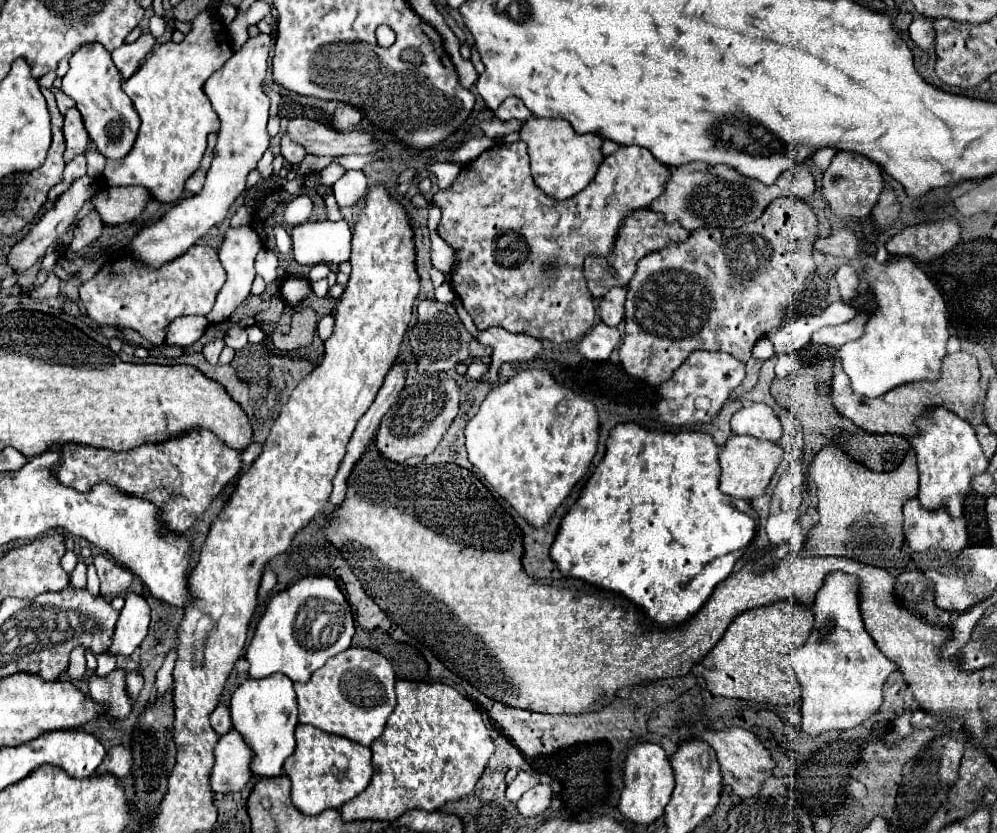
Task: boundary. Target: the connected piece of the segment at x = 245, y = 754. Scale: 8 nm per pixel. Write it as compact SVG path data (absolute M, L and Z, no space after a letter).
M230 730L228 734L220 736L214 748L214 758L216 762L210 774L212 792L234 794L252 780L252 752L248 750L248 744L240 738L240 734L236 734L236 730Z

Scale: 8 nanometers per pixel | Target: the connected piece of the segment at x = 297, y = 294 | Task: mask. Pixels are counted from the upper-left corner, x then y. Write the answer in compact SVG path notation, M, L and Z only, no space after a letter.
M288 276L280 288L280 294L284 298L284 302L288 306L296 306L300 304L308 294L312 292L310 280L308 278L300 278L300 276Z

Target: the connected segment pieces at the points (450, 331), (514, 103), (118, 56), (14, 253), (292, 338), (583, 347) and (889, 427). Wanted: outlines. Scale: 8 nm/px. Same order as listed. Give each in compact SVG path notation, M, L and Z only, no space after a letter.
M424 300L418 306L418 322L412 326L408 334L408 344L410 352L414 356L414 362L418 366L418 372L424 374L434 374L434 372L444 372L454 368L458 362L466 362L470 358L482 358L482 356L492 356L492 350L480 342L464 328L460 322L456 310L452 304L442 304L436 300Z
M510 96L510 98L506 98L506 100L494 110L494 116L500 118L500 120L512 120L512 118L516 118L516 120L526 120L526 118L530 118L532 114L526 110L526 106L524 106L524 102L522 102L520 98Z
M142 34L134 44L122 44L112 52L112 62L116 64L124 80L128 80L138 70L138 66L150 54L154 44L156 44L156 38L152 34Z
M88 176L78 178L78 180L70 186L70 190L58 198L58 202L54 204L54 208L48 210L48 212L30 228L30 232L28 232L18 244L14 244L14 246L10 248L10 252L8 252L8 256L6 256L8 266L10 266L12 270L26 270L26 268L34 266L34 264L46 254L48 246L50 246L52 242L56 242L56 240L74 224L74 218L76 218L78 210L80 210L80 208L84 206L84 202L88 202L94 194L96 194L96 182L94 182L92 178L88 178Z
M300 306L292 317L289 334L274 332L272 334L272 344L280 352L308 346L316 335L318 321L319 316L312 308Z
M600 322L580 340L578 350L588 360L608 360L618 342L620 342L620 330Z
M960 350L956 354L950 354L944 358L944 370L942 378L936 382L912 382L912 386L900 386L900 390L892 390L892 394L884 394L884 398L866 400L860 398L860 394L854 394L848 386L848 376L844 374L840 360L836 360L834 366L834 378L832 378L832 400L836 410L850 418L856 426L870 434L900 434L900 436L914 436L918 432L916 418L928 410L928 408L948 408L950 412L958 414L964 420L972 420L974 406L980 396L980 368L972 354Z

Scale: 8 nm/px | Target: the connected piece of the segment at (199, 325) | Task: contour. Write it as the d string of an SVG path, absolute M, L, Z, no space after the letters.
M182 316L176 318L168 332L166 332L166 344L176 344L176 346L192 346L206 330L208 320L206 316Z

